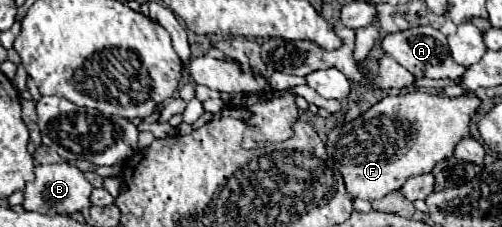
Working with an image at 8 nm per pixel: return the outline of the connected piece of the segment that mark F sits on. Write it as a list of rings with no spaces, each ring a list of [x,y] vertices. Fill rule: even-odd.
[[[425,92],[387,96],[357,120],[333,128],[327,140],[327,154],[337,162],[353,198],[383,198],[399,190],[407,178],[427,174],[437,162],[451,158],[457,142],[469,136],[469,122],[479,108],[481,100],[467,92],[455,98]]]

